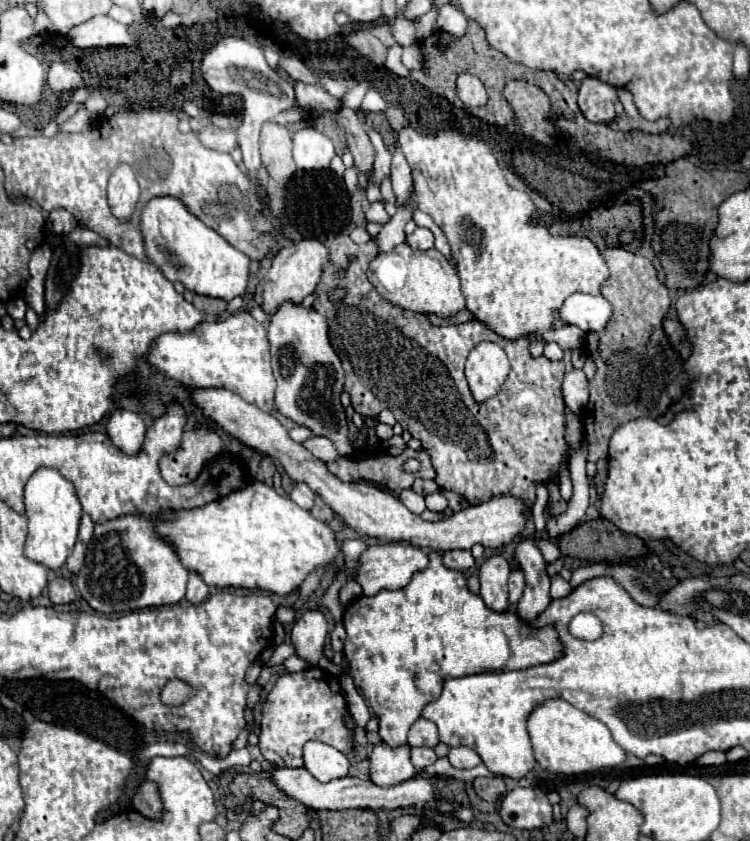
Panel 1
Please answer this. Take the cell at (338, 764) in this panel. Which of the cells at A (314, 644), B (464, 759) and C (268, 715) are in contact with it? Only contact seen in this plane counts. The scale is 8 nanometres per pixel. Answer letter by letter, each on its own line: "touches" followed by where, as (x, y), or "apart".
A: apart
B: apart
C: touches (325, 743)

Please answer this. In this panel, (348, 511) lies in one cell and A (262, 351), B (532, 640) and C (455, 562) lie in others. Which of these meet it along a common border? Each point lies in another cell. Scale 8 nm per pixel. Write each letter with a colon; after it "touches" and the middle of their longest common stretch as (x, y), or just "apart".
A: touches (237, 395)
B: touches (434, 550)
C: touches (456, 548)

